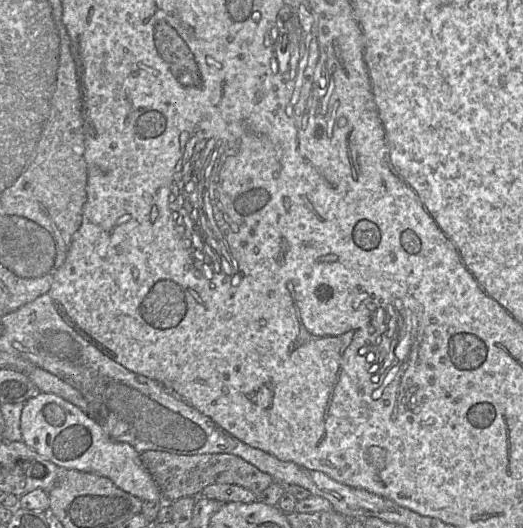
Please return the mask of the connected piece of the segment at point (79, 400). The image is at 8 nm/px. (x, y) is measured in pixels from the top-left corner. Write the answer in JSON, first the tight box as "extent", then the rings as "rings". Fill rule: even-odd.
{"extent":[28,367,88,414],"rings":[[[39,367],[28,373],[28,377],[40,392],[56,394],[76,405],[87,414],[88,404],[86,399],[77,389],[62,379]]]}

